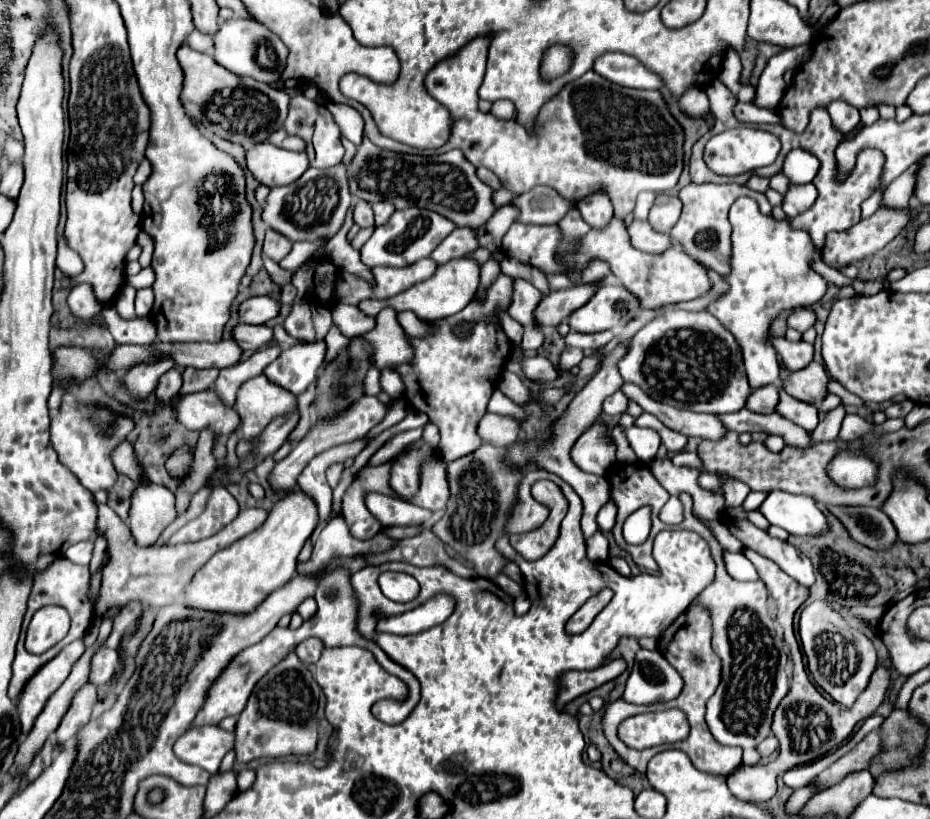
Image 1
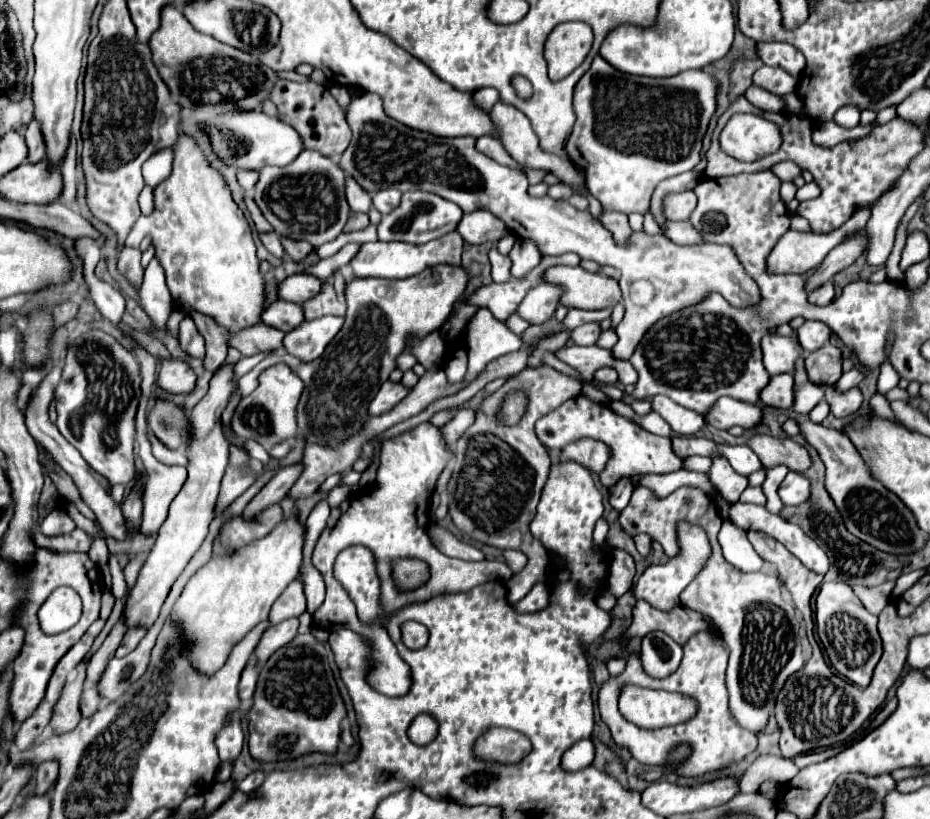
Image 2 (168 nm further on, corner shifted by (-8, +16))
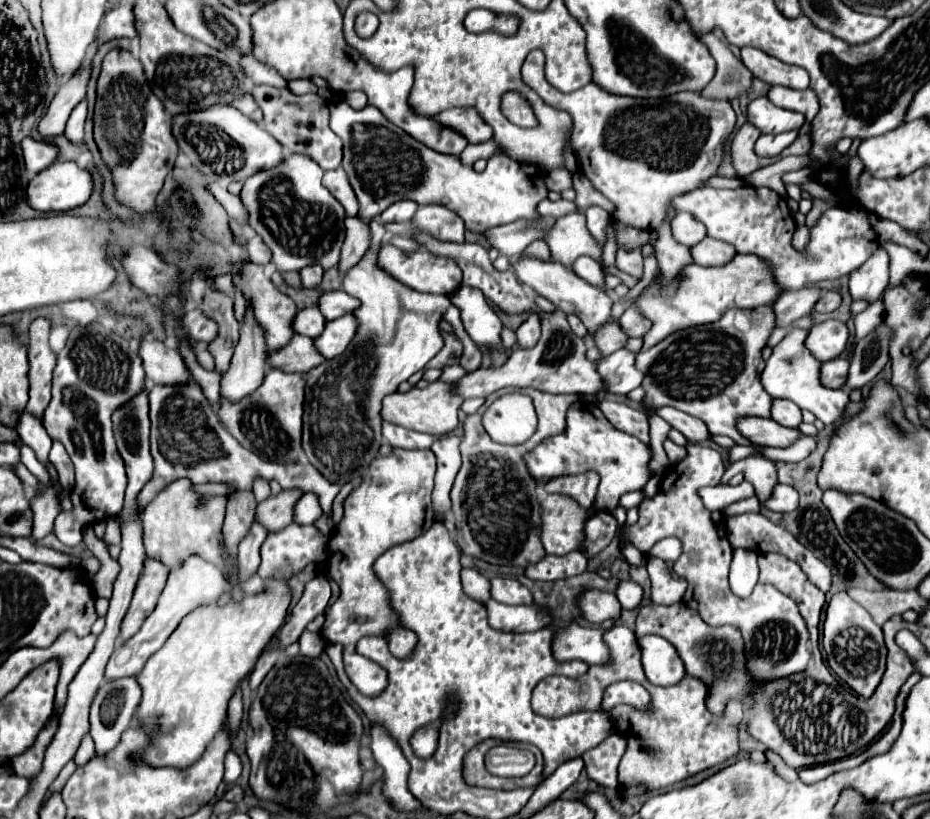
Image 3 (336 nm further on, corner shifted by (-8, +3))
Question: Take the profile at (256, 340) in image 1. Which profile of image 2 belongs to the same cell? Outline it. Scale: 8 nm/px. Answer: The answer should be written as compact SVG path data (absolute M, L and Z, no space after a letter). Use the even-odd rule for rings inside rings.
M276 300L272 302L264 312L262 312L262 322L278 328L282 332L290 332L294 330L300 322L304 322L304 314L302 314L302 306L294 304L294 302L284 302L284 300Z

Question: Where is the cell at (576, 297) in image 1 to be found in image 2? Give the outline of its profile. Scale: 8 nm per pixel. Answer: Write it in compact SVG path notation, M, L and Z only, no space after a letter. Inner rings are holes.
M542 282L526 294L526 298L518 308L518 314L530 324L542 324L554 316L560 304L560 296L562 296L562 286Z

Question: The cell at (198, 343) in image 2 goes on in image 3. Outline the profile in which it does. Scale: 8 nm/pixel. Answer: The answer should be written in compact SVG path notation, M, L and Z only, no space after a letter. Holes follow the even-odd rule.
M188 309L184 319L182 319L186 331L188 331L188 337L192 339L198 339L198 341L204 341L204 343L210 343L210 339L214 339L218 335L218 325L214 319L206 317L202 313L202 309Z

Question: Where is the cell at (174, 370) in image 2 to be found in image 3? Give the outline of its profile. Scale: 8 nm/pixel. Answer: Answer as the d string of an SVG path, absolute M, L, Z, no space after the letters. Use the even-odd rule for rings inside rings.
M144 337L140 341L140 357L144 363L146 379L158 385L178 385L188 383L190 373L174 347L166 347L154 337Z

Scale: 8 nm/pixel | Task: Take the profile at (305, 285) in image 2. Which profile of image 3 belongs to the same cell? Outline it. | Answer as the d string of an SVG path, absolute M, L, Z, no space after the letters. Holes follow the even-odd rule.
M332 291L332 293L324 293L318 301L318 307L322 309L322 315L332 321L338 319L342 315L354 313L354 309L358 309L358 299L350 297L344 291Z

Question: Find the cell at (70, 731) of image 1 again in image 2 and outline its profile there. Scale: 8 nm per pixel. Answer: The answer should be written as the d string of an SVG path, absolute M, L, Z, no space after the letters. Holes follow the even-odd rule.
M116 622L114 628L110 630L110 634L106 636L106 640L102 642L102 646L98 648L98 652L90 658L88 664L88 672L86 672L86 680L92 684L98 684L98 680L102 678L102 672L106 670L106 664L112 660L122 636L126 632L126 626L122 622Z

